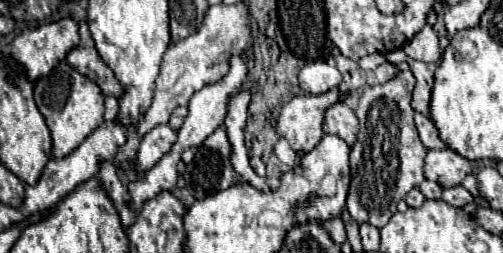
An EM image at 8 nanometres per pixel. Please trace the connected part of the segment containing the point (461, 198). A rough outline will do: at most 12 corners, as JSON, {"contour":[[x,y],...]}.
{"contour":[[465,187],[443,189],[441,201],[465,207],[473,201]]}

